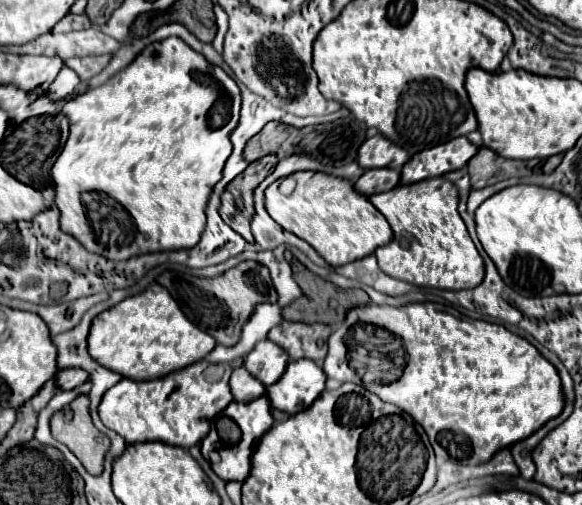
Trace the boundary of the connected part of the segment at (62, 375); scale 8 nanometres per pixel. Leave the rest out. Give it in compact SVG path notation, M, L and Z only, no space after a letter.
M60 369L54 379L60 389L74 389L88 379L88 373L84 373L82 369Z

